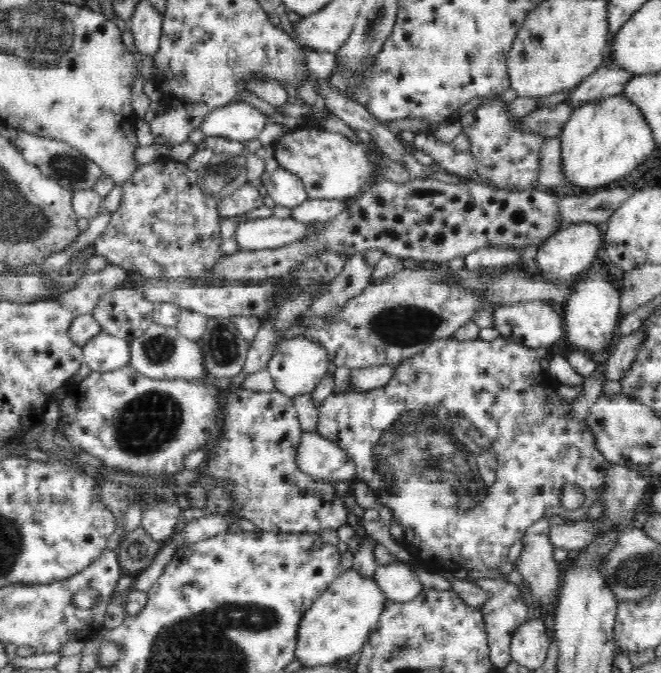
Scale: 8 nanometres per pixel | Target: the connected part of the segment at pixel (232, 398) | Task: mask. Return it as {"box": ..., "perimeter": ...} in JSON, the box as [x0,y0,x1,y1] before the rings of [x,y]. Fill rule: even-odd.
{"box":[201,389,350,533],"perimeter":[[[238,389],[228,392],[224,398],[224,420],[221,423],[221,435],[218,441],[210,444],[210,459],[201,466],[201,476],[204,489],[207,492],[217,488],[224,481],[230,485],[232,501],[231,512],[253,522],[258,530],[273,533],[318,533],[319,530],[333,528],[337,530],[348,522],[350,510],[336,496],[336,488],[330,482],[321,482],[301,472],[296,465],[299,440],[303,430],[298,420],[298,413],[293,402],[277,390],[274,392],[254,392]]]}

